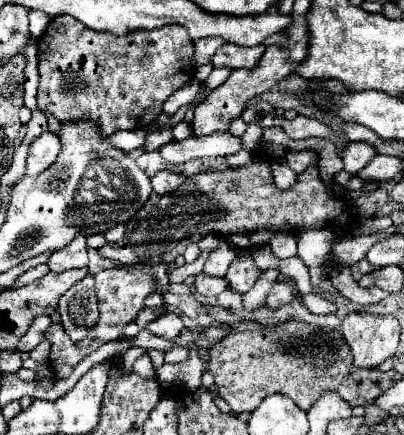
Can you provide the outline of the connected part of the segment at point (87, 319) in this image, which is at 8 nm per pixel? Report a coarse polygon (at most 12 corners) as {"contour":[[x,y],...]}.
{"contour":[[92,273],[62,295],[58,311],[72,341],[98,321]]}

